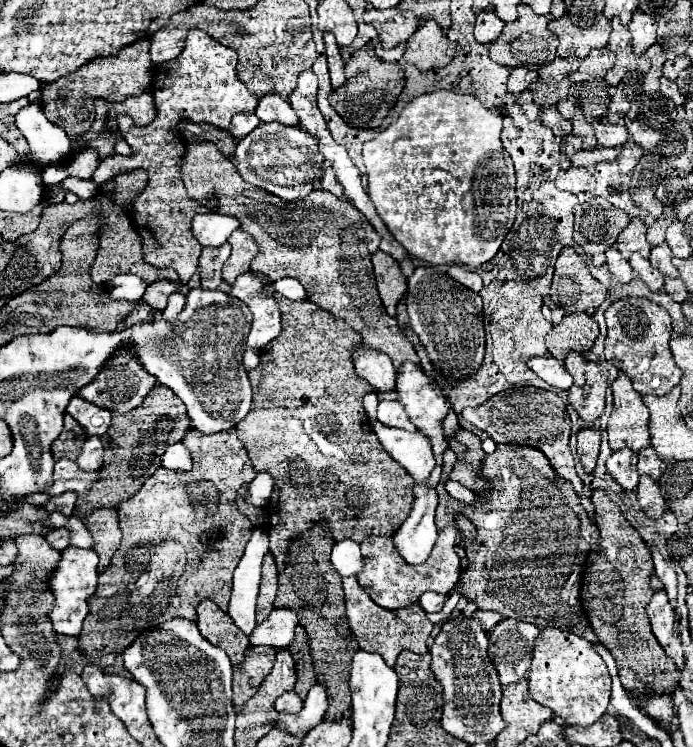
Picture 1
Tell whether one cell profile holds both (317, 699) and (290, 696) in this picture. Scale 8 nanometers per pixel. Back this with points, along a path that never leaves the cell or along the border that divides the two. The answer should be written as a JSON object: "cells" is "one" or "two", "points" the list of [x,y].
{"cells":"two","points":[[275,711],[298,713],[303,708],[303,699]]}

